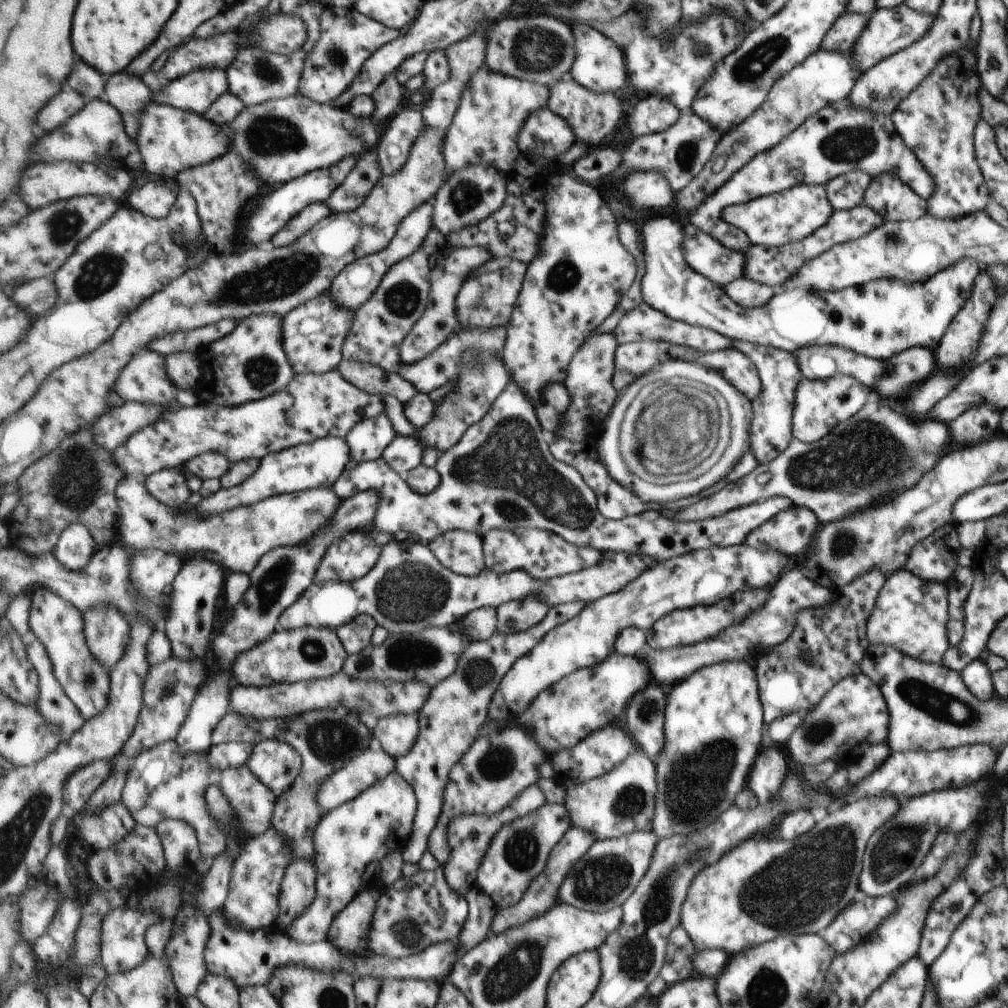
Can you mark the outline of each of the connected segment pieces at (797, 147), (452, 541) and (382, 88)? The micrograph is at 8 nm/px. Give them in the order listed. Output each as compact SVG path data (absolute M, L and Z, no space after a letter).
M845 98L829 106L825 106L823 110L817 111L807 122L801 123L795 131L791 131L775 147L755 156L744 167L741 167L739 171L731 176L727 183L706 197L704 202L700 203L700 206L695 211L687 213L688 222L704 233L710 234L716 241L719 241L730 251L741 251L743 253L751 244L748 241L748 236L745 236L745 233L741 229L726 223L722 219L722 210L726 206L751 202L751 200L768 195L769 193L784 191L797 185L825 184L828 180L835 179L836 176L852 170L866 172L870 177L883 175L884 173L893 173L900 177L902 181L907 182L926 201L931 198L936 188L932 176L921 164L921 160L917 158L915 153L912 152L912 149L905 144L900 133L897 132L891 113L874 114L871 109L854 107L854 104Z
M447 531L429 545L437 558L457 574L475 576L486 568L484 538L474 532Z
M397 72L387 76L372 96L376 102L373 119L381 120L380 124L387 123L396 114L403 100L403 85L398 79Z

